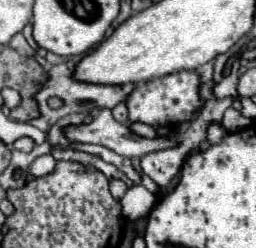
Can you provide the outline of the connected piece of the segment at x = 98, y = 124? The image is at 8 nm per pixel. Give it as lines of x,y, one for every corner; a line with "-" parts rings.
102,110
102,112
100,112
100,114
90,122
90,124
78,124
78,126
70,124
70,126
66,126
66,128
64,128
64,136
66,136
70,142
102,144
102,146
114,150
116,154
130,158
130,160
134,162
134,167
142,178
142,185
154,195
159,192
160,188
148,176
144,176
144,174
140,172
140,158
142,158
144,154
148,154
148,152
154,152
154,150
160,150
160,148
166,148
166,146
172,146
172,144
174,144
174,140
168,140
168,138
152,138
152,140
148,140
148,138
140,138
140,136
132,134
132,132
128,130
128,124
116,122
116,120
112,118
112,112
110,112
110,110

